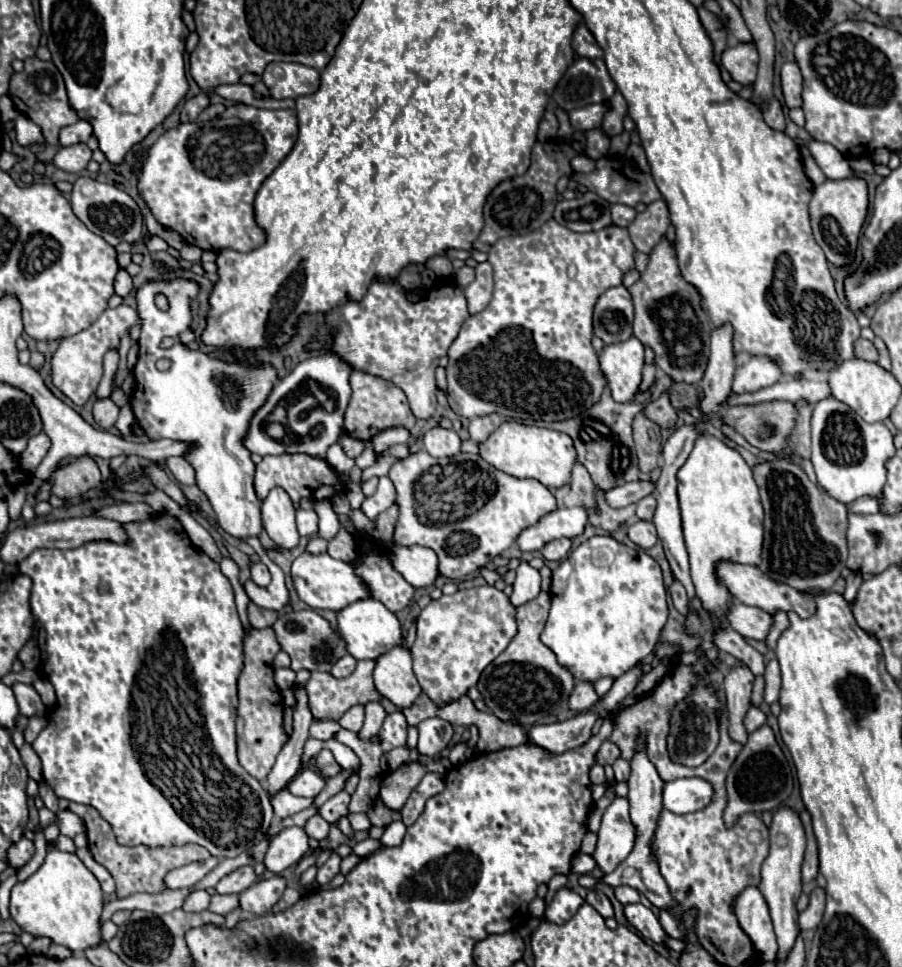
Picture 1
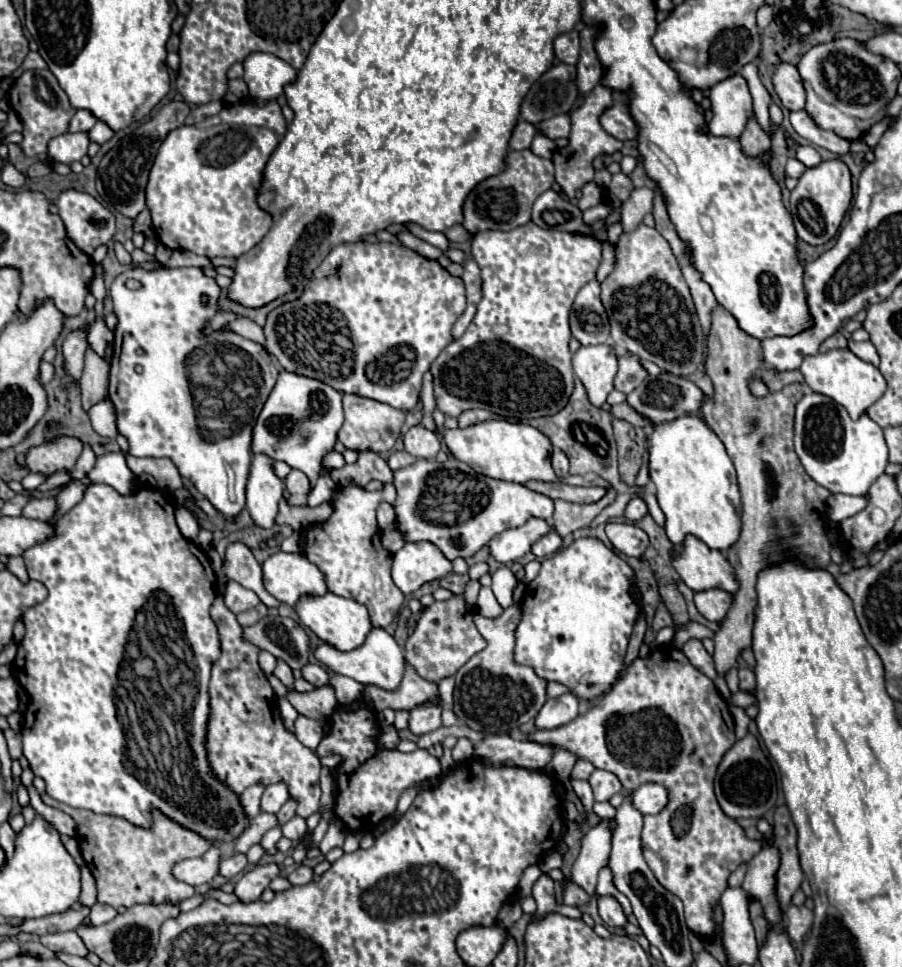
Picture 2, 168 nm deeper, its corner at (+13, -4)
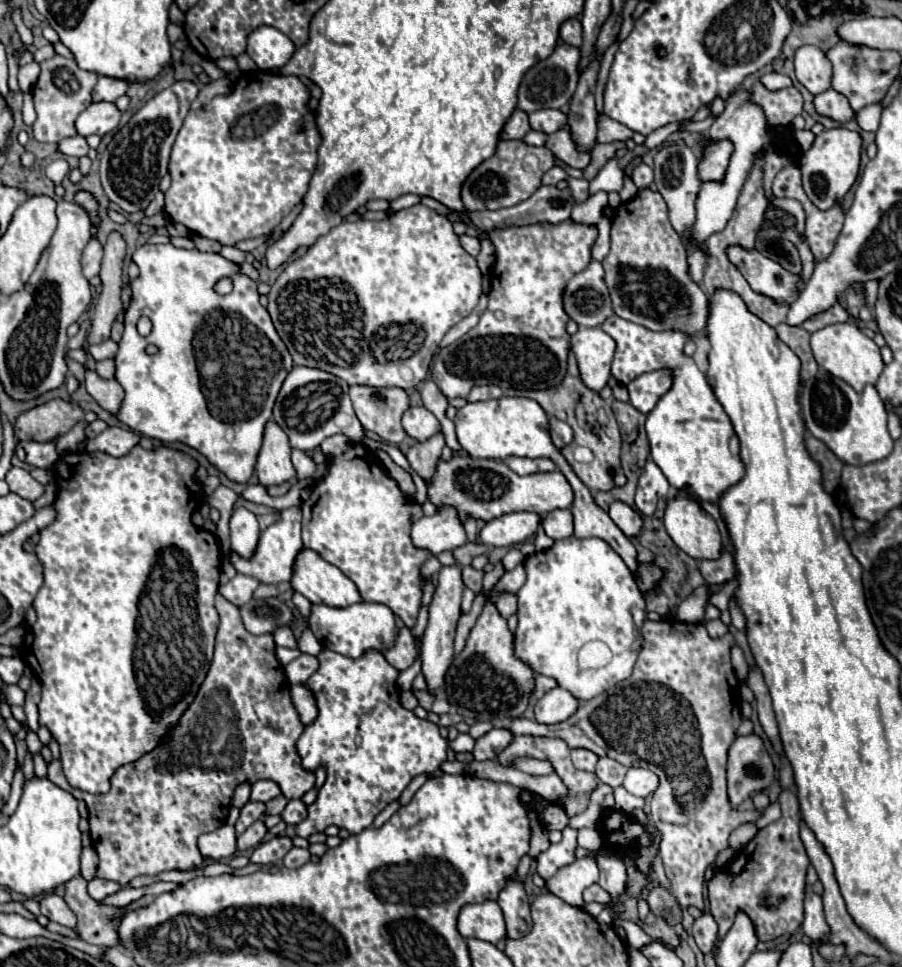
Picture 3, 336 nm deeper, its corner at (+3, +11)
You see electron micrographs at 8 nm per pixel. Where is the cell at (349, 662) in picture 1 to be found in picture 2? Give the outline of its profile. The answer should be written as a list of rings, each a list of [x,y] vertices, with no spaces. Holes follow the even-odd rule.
[[[308,664],[308,666],[304,666],[304,668],[302,668],[302,678],[308,680],[310,684],[314,684],[314,686],[326,686],[326,684],[328,684],[328,674],[326,674],[326,670],[324,670],[322,666],[318,666],[318,664]]]

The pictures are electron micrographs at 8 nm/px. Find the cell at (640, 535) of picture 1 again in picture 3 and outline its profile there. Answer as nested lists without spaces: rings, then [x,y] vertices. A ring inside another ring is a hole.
[[[622,501],[612,503],[608,515],[610,515],[612,521],[624,531],[626,537],[636,537],[636,535],[640,535],[642,527],[644,527],[642,515],[640,515],[636,509],[632,509],[630,505],[622,503]]]

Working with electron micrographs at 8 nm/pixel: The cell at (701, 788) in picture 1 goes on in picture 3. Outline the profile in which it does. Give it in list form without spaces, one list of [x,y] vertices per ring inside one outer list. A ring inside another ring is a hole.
[[[630,767],[624,779],[624,787],[638,797],[648,797],[658,789],[658,777],[650,769]]]

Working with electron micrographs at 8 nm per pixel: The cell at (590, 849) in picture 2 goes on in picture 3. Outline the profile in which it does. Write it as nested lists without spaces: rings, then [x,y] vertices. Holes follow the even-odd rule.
[[[592,855],[576,859],[572,865],[562,867],[552,879],[546,881],[546,887],[550,893],[566,901],[568,905],[582,907],[582,891],[596,883],[600,877],[600,869],[596,865],[596,859]]]

